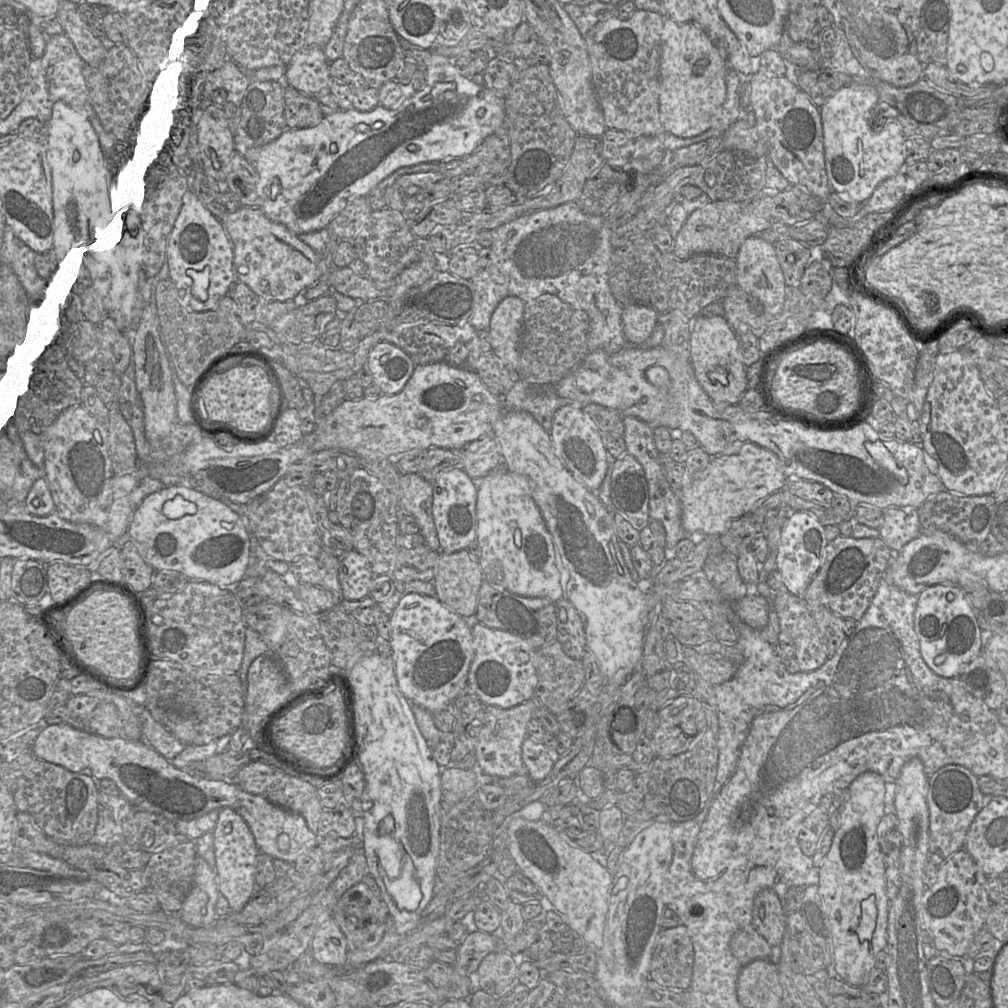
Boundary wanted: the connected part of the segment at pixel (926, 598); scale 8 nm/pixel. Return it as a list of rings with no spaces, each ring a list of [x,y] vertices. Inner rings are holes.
[[[940,583],[927,587],[917,597],[917,606],[914,613],[914,630],[924,662],[940,677],[959,677],[963,668],[983,650],[983,632],[976,621],[964,592],[957,584]]]

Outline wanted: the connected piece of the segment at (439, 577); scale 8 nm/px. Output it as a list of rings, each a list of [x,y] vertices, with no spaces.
[[[466,549],[440,553],[433,578],[436,597],[451,610],[474,619],[483,573]]]

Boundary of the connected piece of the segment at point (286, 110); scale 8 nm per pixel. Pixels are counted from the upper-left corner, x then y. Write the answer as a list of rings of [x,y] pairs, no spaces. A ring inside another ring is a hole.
[[[282,80],[283,114],[286,126],[290,129],[317,126],[324,117],[318,103]]]

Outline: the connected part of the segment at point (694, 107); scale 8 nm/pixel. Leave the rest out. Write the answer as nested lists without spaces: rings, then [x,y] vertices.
[[[665,18],[659,61],[659,117],[664,132],[691,138],[715,121],[726,97],[728,67],[707,33],[697,25]]]

